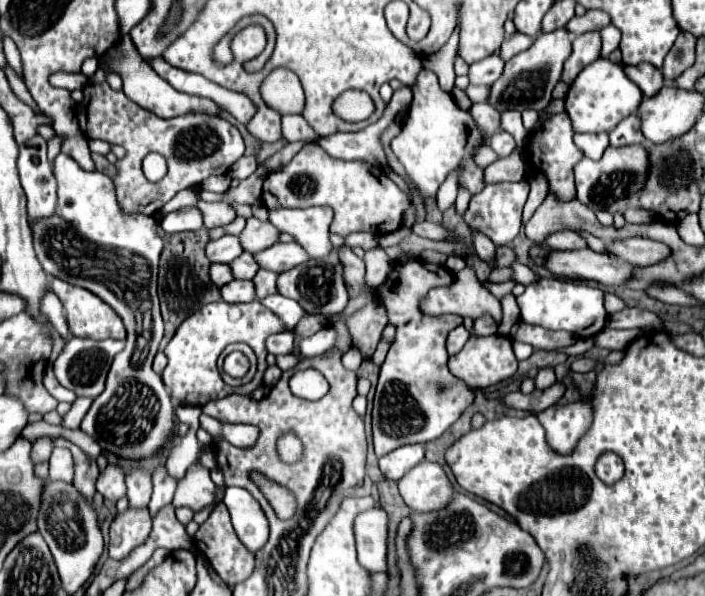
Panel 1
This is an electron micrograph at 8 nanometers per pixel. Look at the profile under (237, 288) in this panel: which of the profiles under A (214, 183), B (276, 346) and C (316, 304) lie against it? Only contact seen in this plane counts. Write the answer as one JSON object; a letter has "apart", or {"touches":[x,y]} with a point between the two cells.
{"A":"apart","B":"apart","C":"apart"}

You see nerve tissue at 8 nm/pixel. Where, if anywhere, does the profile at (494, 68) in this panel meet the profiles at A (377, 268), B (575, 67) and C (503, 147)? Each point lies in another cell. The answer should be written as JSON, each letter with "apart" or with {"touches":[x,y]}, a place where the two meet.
{"A":"apart","B":"apart","C":"apart"}

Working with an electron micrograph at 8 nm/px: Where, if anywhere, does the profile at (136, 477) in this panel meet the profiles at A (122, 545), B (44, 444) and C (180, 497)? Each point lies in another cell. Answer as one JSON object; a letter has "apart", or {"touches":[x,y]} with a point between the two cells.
{"A":{"touches":[137,508]},"B":"apart","C":"apart"}

